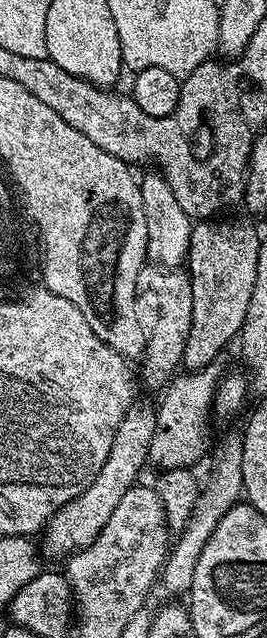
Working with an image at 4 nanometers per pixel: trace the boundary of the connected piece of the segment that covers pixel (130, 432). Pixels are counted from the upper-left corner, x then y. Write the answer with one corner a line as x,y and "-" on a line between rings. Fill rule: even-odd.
135,402
124,414
116,434
112,438
112,450
100,466
100,474
92,478
92,486
84,490
72,502
64,502
56,514
46,523
45,528
40,533
40,552
43,557
51,556
52,559
61,561
69,558
74,553
87,548
100,534
100,530
112,518
116,506
120,503
120,498
128,494
128,490
139,483
138,471
150,459
150,447
152,446
153,431
156,430
157,407
153,403
141,404

